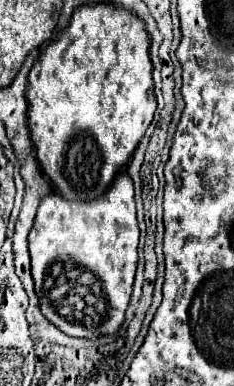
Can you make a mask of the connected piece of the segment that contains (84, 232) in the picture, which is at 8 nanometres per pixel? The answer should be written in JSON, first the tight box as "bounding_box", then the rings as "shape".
{"bounding_box":[28,173,138,337],"shape":[[[120,173],[110,189],[94,201],[68,201],[60,193],[50,193],[42,199],[34,227],[28,235],[32,277],[36,295],[40,299],[42,315],[54,323],[60,331],[72,337],[102,337],[114,333],[122,321],[130,301],[134,273],[136,273],[136,251],[138,251],[138,221],[134,203],[134,183],[128,173]]]}

